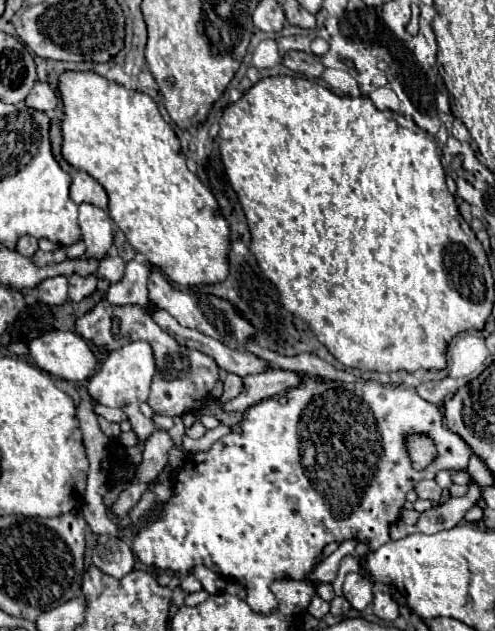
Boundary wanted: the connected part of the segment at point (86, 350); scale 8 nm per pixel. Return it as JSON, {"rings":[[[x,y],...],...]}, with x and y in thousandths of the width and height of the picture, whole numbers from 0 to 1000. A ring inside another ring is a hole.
{"rings":[[[103,523],[59,542],[59,567],[127,602],[176,602],[196,577],[176,542],[152,526]]]}

